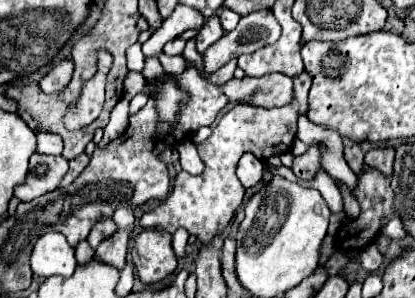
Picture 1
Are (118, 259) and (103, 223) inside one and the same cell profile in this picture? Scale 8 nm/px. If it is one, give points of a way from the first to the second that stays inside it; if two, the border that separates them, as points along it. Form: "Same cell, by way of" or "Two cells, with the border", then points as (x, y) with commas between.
Two cells, with the border (95, 249), (99, 248), (99, 245), (102, 243), (102, 240), (108, 239), (112, 234), (114, 234), (114, 232), (117, 229)

